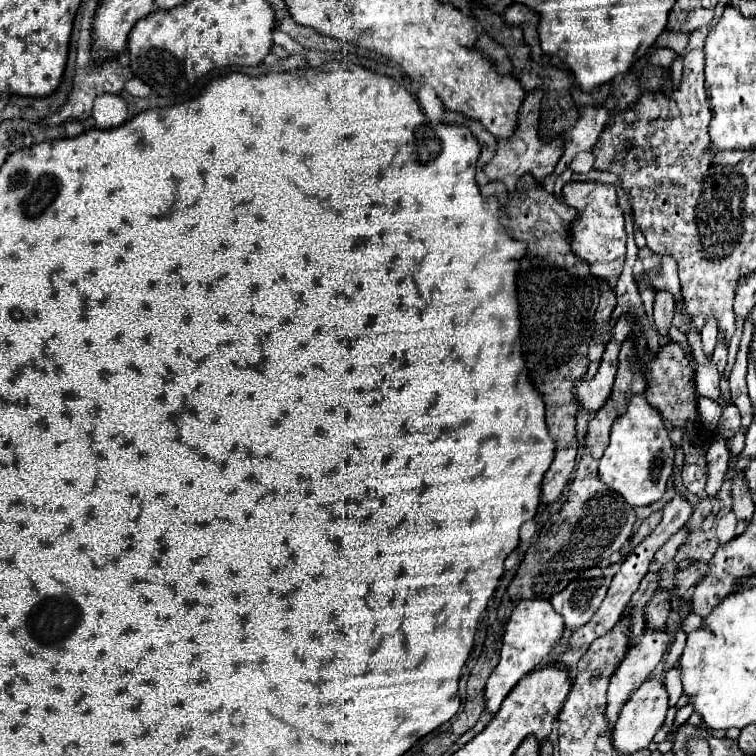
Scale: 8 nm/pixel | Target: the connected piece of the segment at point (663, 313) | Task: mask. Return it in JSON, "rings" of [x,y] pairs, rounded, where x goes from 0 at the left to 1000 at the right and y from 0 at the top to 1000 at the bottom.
{"rings":[[[869,385],[869,393],[866,393],[866,411],[864,411],[864,422],[866,422],[866,430],[869,430],[869,438],[877,448],[877,456],[885,448],[882,438],[888,433],[888,419],[890,419],[890,390],[885,385]]]}

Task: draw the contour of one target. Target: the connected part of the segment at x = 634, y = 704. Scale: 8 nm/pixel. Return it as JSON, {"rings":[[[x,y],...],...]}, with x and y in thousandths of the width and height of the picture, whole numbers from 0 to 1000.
{"rings":[[[869,898],[853,901],[843,911],[843,917],[835,919],[835,925],[821,938],[819,951],[813,954],[813,962],[811,962],[811,970],[808,970],[811,972],[811,991],[819,999],[835,999],[840,993],[853,991],[864,980],[869,964],[877,959],[882,938],[885,938],[885,927],[882,927],[882,914],[880,914],[877,901],[869,901]]]}

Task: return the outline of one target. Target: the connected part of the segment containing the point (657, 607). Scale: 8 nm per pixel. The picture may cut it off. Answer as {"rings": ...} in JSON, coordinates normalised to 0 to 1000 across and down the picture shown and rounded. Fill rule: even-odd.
{"rings":[[[869,779],[864,790],[853,800],[853,827],[861,835],[874,835],[882,827],[882,816],[888,811],[888,784],[880,779]]]}

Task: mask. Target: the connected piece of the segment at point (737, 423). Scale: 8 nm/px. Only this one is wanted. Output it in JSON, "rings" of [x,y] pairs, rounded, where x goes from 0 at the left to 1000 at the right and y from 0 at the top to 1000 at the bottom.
{"rings":[[[959,533],[956,536],[956,549],[951,554],[951,562],[948,562],[948,570],[959,578],[959,581],[967,581],[980,565],[980,549],[978,549],[978,541],[972,538],[972,533]]]}

